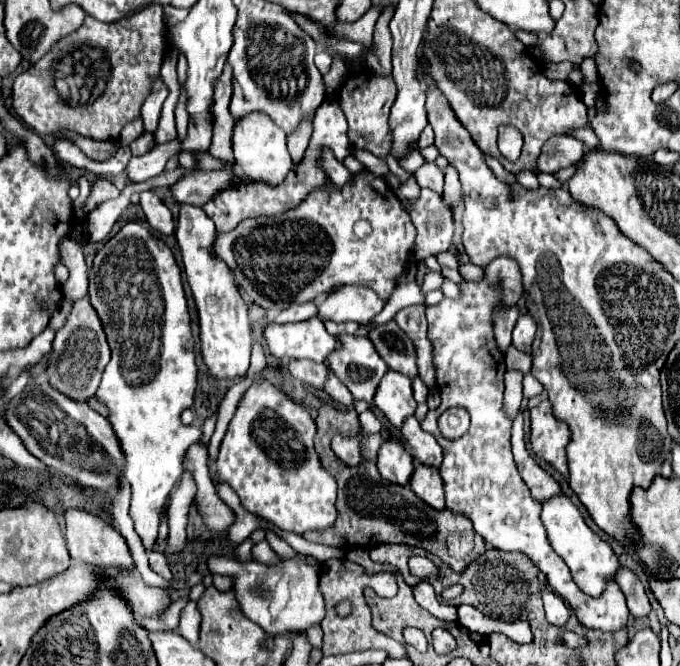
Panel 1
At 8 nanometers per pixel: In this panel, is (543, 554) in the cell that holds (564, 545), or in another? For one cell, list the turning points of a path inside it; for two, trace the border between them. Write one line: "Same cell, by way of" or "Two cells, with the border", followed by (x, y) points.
Two cells, with the border (542, 504), (540, 518), (546, 529), (548, 541), (555, 552), (567, 564), (573, 581), (587, 595), (596, 598), (604, 595), (608, 584), (614, 581)

